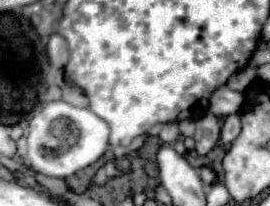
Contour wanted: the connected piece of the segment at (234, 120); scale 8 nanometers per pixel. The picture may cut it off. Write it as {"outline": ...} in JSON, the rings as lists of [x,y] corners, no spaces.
{"outline":[[[230,114],[230,116],[226,116],[226,122],[224,122],[224,126],[222,126],[222,142],[228,146],[228,144],[232,144],[236,138],[238,138],[238,134],[240,134],[240,130],[242,130],[242,124],[240,124],[240,114]]]}

